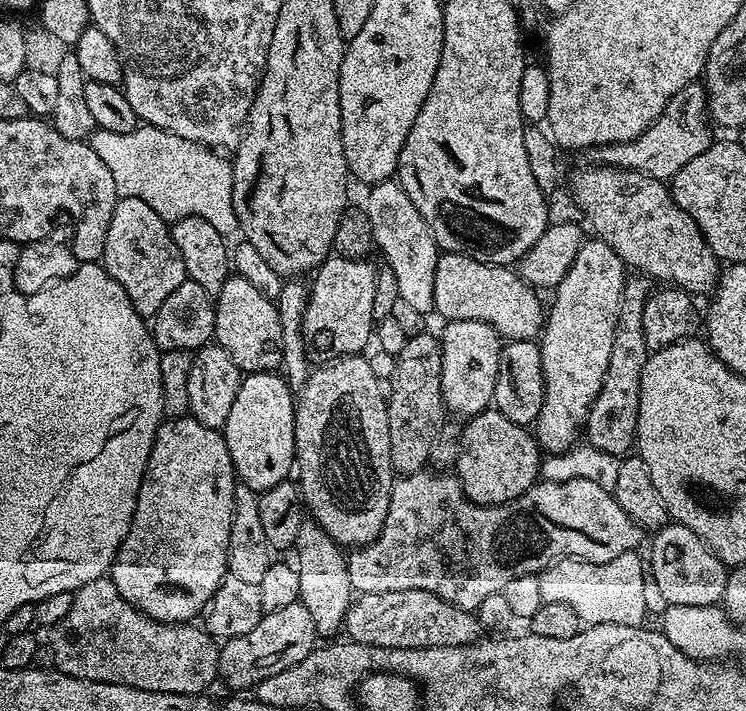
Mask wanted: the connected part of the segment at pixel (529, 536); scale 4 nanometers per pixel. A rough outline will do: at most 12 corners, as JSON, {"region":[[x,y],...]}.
{"region":[[452,474],[393,483],[357,593],[476,610],[514,578],[637,551],[589,480],[476,504]]}

